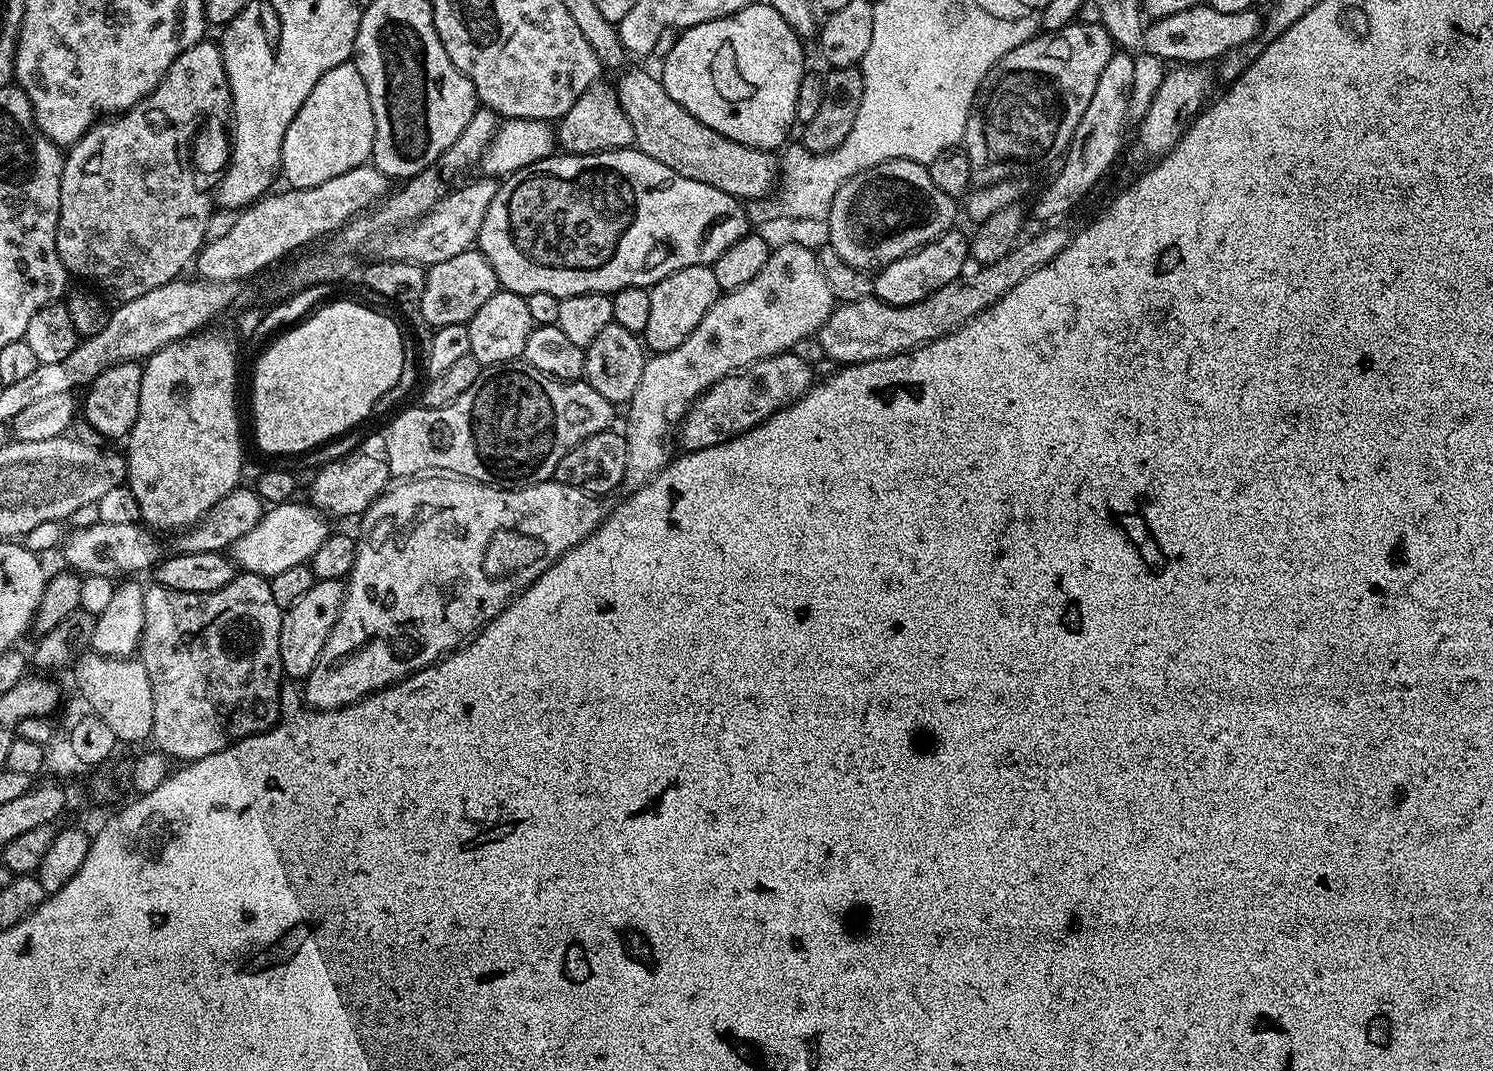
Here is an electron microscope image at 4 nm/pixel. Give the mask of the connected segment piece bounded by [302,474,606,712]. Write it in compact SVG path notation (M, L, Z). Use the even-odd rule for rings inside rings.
M424 474L419 478L408 478L395 486L389 487L377 500L359 517L358 523L364 529L356 536L356 561L352 573L346 577L344 601L340 607L340 617L336 620L334 630L330 630L330 638L326 638L326 646L317 658L314 670L310 670L307 680L303 681L304 700L309 709L328 712L331 708L344 708L348 704L358 702L363 696L390 687L411 676L429 668L437 660L449 652L461 647L473 634L479 633L507 604L512 603L524 589L533 582L569 548L578 546L587 536L599 526L605 518L606 508L599 499L588 496L574 486L559 484L555 478L543 480L540 484L527 486L493 486L478 484L474 480L465 480L451 474Z

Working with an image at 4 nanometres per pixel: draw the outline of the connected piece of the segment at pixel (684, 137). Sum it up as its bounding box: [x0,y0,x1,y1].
[614,68,778,202]

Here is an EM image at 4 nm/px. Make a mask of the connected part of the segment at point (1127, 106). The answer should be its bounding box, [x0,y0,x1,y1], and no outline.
[1032,50,1136,222]

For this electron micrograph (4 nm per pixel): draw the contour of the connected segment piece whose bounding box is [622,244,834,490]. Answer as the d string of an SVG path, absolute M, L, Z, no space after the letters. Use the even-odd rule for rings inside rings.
M804 244L773 247L768 253L766 266L762 266L762 270L758 270L758 274L754 274L754 278L746 282L746 286L738 286L738 290L721 294L714 306L706 310L702 322L694 326L690 338L686 338L682 346L674 346L674 350L657 352L645 359L638 390L634 390L631 400L626 405L628 425L622 428L623 435L630 438L624 484L632 490L640 488L643 484L650 483L668 465L674 456L668 435L671 432L673 435L674 426L679 425L689 407L696 403L706 389L762 358L770 358L777 356L779 352L795 349L795 344L807 336L815 337L833 307L834 297L820 269L817 253L811 252Z

